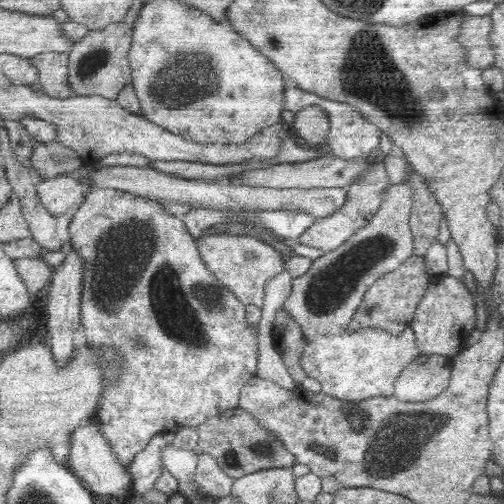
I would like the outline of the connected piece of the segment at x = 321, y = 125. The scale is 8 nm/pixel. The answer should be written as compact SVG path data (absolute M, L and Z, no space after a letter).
M310 106L299 111L289 126L296 138L308 144L326 144L329 137L328 115L320 107Z

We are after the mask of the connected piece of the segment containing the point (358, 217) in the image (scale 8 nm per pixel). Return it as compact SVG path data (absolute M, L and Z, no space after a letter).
M383 162L372 164L364 171L364 176L347 186L346 202L330 216L318 219L304 234L298 238L298 243L323 250L325 253L338 248L345 243L357 230L366 226L367 222L378 212L381 207L384 190L391 185L390 178Z

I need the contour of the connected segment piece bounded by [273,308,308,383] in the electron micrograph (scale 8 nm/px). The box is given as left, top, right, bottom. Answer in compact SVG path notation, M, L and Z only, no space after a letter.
M280 310L276 313L273 328L273 346L280 354L290 376L302 383L307 377L304 367L300 364L302 350L306 348L308 340L303 330L290 317L290 313Z

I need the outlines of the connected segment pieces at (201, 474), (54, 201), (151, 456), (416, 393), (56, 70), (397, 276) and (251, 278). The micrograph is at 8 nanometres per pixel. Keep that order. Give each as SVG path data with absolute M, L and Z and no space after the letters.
M198 454L195 482L197 486L215 498L224 498L231 494L234 478L230 478L209 454Z
M62 174L36 183L36 190L42 206L52 216L63 216L84 198L85 188L79 178Z
M162 432L150 440L148 448L142 450L138 456L132 458L132 462L127 466L132 473L132 482L135 490L145 490L156 484L164 468L161 464L161 450L166 444L172 444L176 438L174 432Z
M421 354L396 378L394 394L402 402L426 402L448 388L452 357Z
M46 52L31 59L32 66L38 71L41 91L51 98L70 98L73 94L69 87L69 54Z
M412 255L396 270L385 274L370 286L354 313L347 332L353 333L365 328L379 328L399 335L405 328L411 327L417 304L431 284L428 277L425 259L418 255Z
M216 233L199 238L197 245L206 266L215 274L219 282L245 305L253 304L261 309L265 283L272 278L272 274L276 275L285 270L282 253L249 235Z

